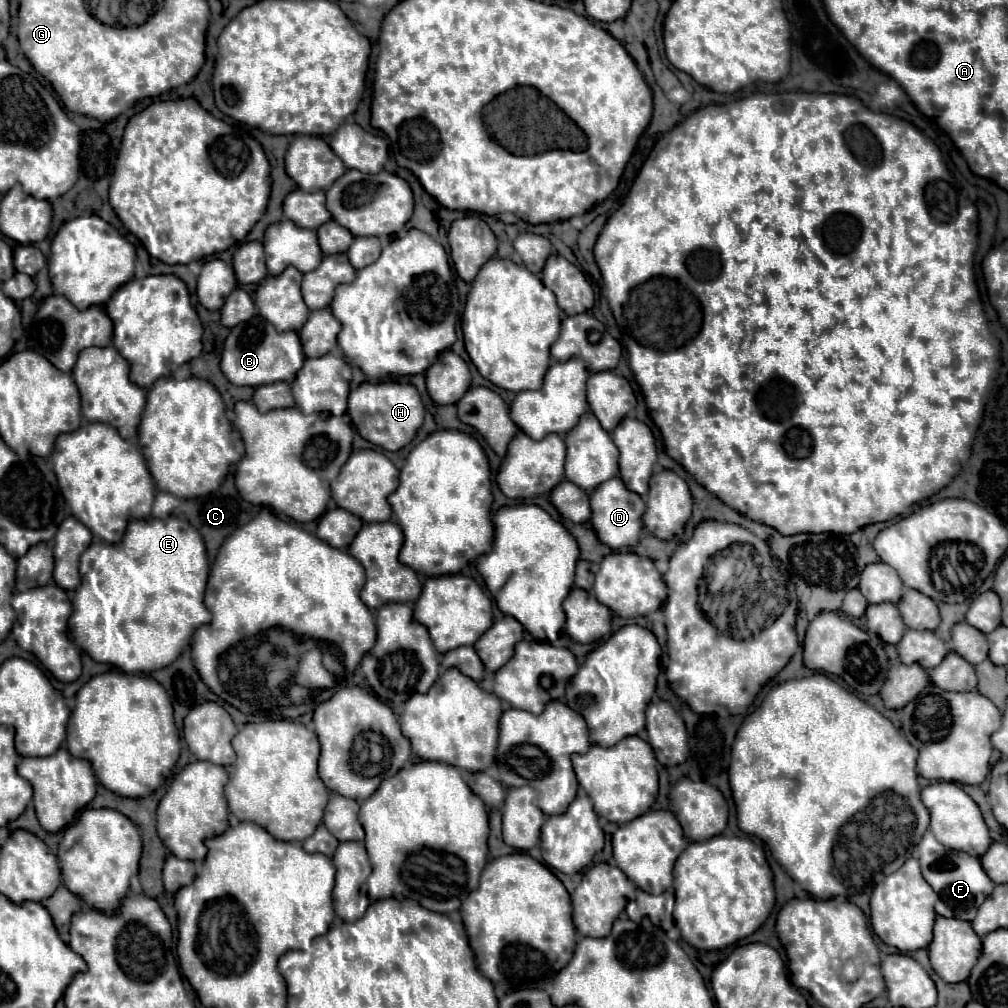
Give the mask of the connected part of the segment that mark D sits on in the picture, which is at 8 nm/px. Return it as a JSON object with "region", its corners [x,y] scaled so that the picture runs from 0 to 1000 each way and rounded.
{"region":[[[614,474],[600,476],[600,480],[594,480],[586,488],[586,520],[598,540],[604,544],[618,544],[618,542],[630,542],[634,538],[636,530],[636,512],[640,508],[640,498],[630,488],[624,488],[620,480]]]}

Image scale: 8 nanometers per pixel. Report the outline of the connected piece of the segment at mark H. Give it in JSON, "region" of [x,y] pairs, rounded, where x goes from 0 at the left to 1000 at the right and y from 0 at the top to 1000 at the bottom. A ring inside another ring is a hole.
{"region":[[[360,379],[346,391],[344,411],[348,413],[348,419],[362,437],[366,437],[372,442],[378,442],[380,446],[396,446],[412,435],[416,423],[420,421],[422,407],[418,393],[410,381]]]}

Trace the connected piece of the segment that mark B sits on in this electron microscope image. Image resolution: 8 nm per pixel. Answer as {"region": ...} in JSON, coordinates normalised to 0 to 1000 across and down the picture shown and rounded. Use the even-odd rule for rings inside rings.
{"region":[[[251,313],[245,319],[229,325],[229,331],[223,337],[219,367],[227,379],[233,383],[259,383],[271,379],[291,379],[295,367],[299,365],[303,351],[299,349],[299,339],[295,329],[275,329],[271,321],[267,321],[259,313]]]}

